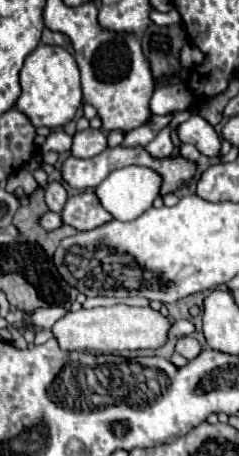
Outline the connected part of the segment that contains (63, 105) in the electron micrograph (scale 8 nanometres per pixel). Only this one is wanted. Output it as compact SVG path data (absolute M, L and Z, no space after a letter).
M38 45L24 61L20 71L22 95L16 101L16 109L24 113L34 127L62 127L70 123L82 105L82 89L80 89L80 71L74 65L74 57L64 47L54 45Z

